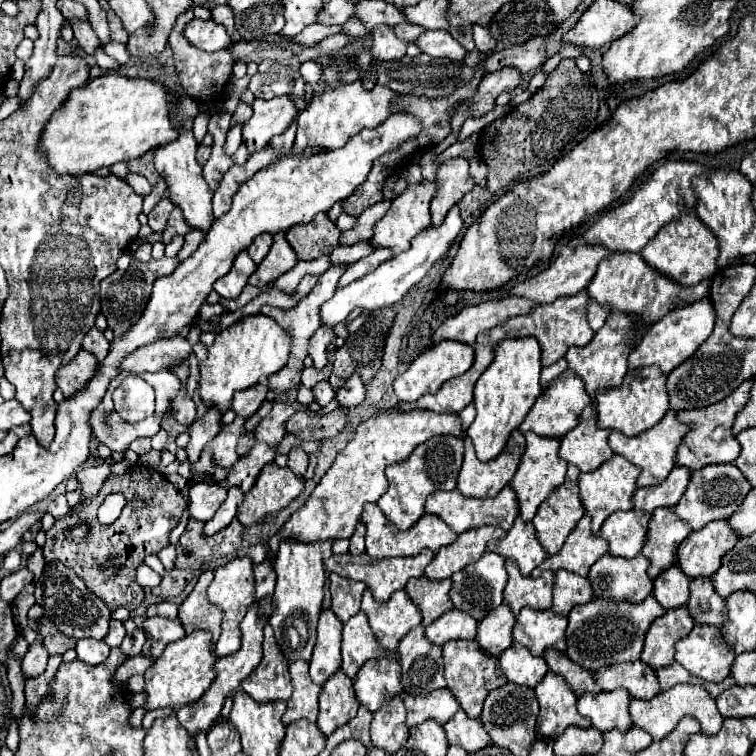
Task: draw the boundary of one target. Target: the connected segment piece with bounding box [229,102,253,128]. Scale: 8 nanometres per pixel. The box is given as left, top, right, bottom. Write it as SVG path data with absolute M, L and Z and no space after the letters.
M240 102L237 109L232 115L231 123L229 128L237 124L245 123L252 116L252 106L247 105L246 103Z

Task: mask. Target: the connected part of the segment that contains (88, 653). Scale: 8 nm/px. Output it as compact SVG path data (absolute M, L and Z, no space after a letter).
M86 638L86 640L78 640L76 652L78 652L78 660L96 666L102 660L106 660L106 656L110 654L110 648L106 648L106 644L102 644L102 640Z

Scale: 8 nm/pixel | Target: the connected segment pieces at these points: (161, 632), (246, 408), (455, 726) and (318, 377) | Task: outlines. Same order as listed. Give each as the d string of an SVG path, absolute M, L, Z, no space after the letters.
M160 616L146 618L144 628L152 636L152 654L150 654L152 658L158 658L168 642L174 642L174 640L180 640L186 636L186 630L178 618L174 618L174 620L160 618Z
M256 384L254 388L248 388L246 392L236 392L234 394L232 410L242 418L250 418L254 412L258 412L264 398L266 398L266 386Z
M458 710L444 724L444 730L446 730L448 742L456 744L456 746L462 746L468 754L478 752L492 742L490 734L482 726L482 720L480 718L468 718L466 712L462 712L462 710Z
M326 366L326 368L322 368L322 370L316 370L316 368L304 368L304 370L302 370L302 384L304 384L306 388L314 388L318 382L328 380L330 372L332 372L330 366Z

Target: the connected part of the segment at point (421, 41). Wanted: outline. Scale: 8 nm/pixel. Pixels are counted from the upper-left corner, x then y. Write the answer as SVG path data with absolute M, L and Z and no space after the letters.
M446 30L422 32L416 40L416 46L420 48L420 52L432 58L448 58L460 62L466 56L466 50Z

